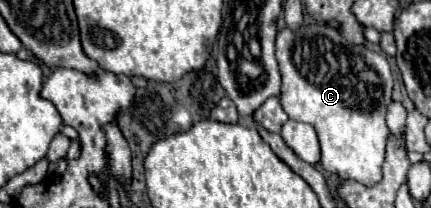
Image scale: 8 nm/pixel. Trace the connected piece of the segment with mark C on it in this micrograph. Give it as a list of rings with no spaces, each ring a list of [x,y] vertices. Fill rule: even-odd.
[[[304,24],[296,32],[290,32],[288,28],[278,32],[276,60],[282,74],[280,104],[292,120],[308,122],[314,126],[322,148],[320,164],[324,170],[334,172],[340,178],[356,180],[364,186],[378,184],[382,176],[380,168],[384,162],[384,144],[388,138],[384,116],[386,106],[392,102],[392,72],[386,58],[368,50],[366,46],[354,46],[346,42],[338,30],[326,24]]]

